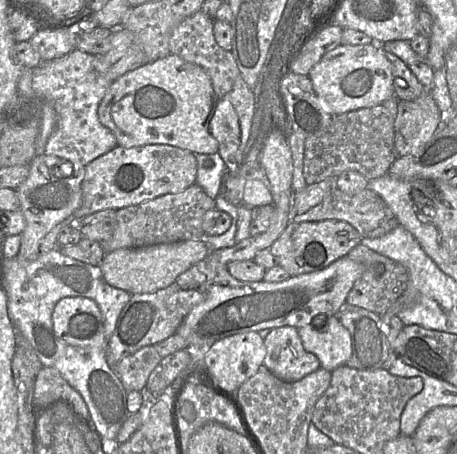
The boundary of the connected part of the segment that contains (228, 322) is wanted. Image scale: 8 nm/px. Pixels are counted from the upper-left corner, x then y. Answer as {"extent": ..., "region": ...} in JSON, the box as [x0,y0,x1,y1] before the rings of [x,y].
{"extent":[176,256,363,351],"region":[[[344,256],[331,263],[327,268],[305,273],[297,276],[290,276],[281,282],[245,282],[234,278],[228,271],[226,264],[219,264],[216,267],[215,277],[209,287],[206,298],[193,307],[181,322],[176,333],[183,337],[190,349],[207,351],[217,340],[227,336],[256,331],[263,329],[271,330],[282,326],[293,326],[296,328],[311,324],[315,316],[324,314],[326,316],[336,315],[354,283],[360,278],[363,267],[348,256]]]}

